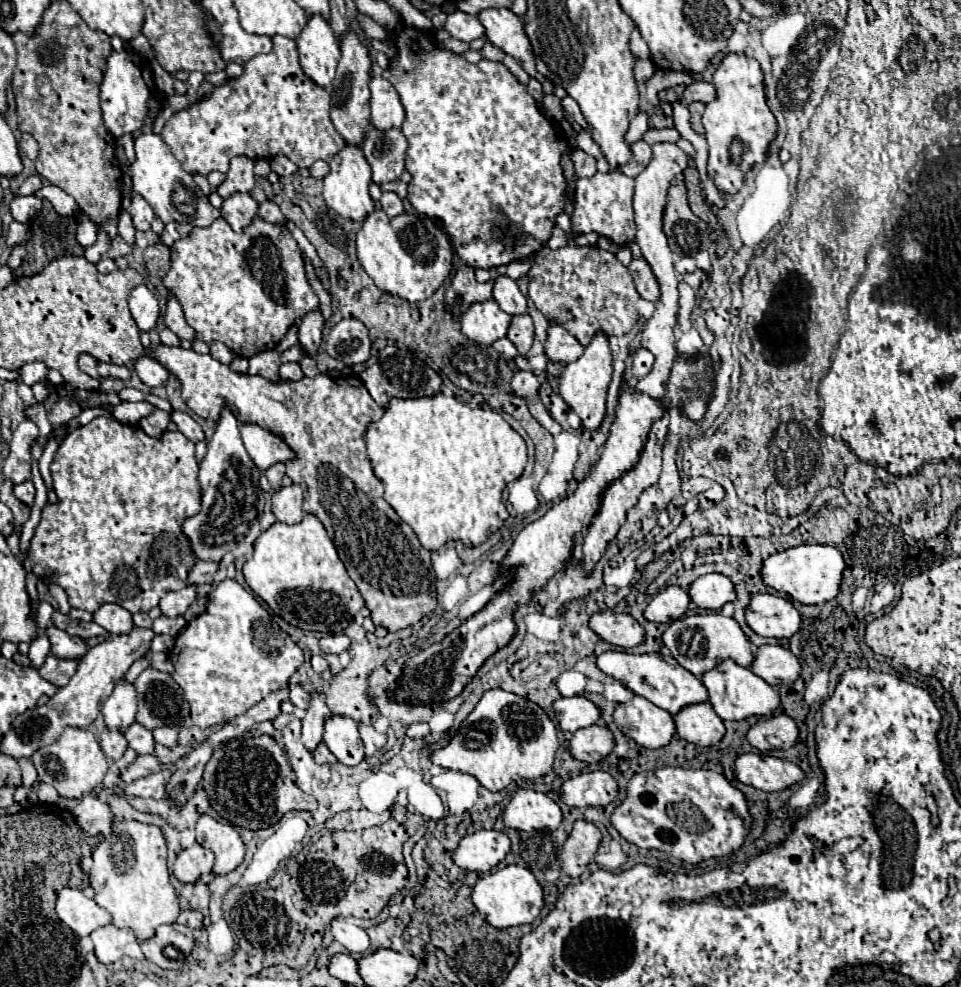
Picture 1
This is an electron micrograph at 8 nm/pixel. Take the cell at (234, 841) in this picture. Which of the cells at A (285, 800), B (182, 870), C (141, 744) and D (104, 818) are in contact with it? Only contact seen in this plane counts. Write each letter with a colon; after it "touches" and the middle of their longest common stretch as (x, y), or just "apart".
A: touches (229, 822)
B: touches (209, 850)
C: apart
D: apart

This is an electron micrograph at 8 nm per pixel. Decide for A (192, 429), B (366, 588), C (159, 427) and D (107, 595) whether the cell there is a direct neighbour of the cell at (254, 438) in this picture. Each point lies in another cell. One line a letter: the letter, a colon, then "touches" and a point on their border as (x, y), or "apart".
A: apart
B: touches (273, 434)
C: apart
D: apart

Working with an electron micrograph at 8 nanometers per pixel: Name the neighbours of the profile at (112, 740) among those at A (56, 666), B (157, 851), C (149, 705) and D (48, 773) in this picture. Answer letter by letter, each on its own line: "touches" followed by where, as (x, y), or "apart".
A: apart
B: apart
C: apart
D: touches (102, 750)

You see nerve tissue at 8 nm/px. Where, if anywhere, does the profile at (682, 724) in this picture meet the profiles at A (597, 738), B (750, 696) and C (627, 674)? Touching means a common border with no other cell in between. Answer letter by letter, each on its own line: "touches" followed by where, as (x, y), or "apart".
A: apart
B: touches (715, 711)
C: touches (689, 704)

